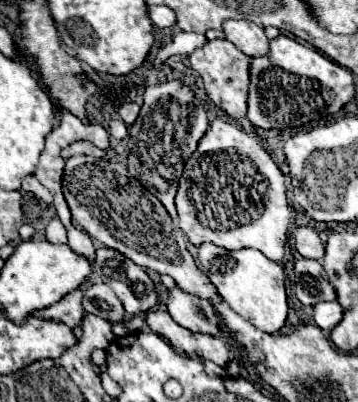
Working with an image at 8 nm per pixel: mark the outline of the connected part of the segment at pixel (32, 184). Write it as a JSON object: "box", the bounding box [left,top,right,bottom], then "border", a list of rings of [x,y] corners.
{"box":[21,176,53,204],"border":[[[27,176],[21,184],[21,188],[30,191],[37,198],[40,197],[46,204],[53,203],[53,196],[51,193],[37,180],[35,176]]]}

